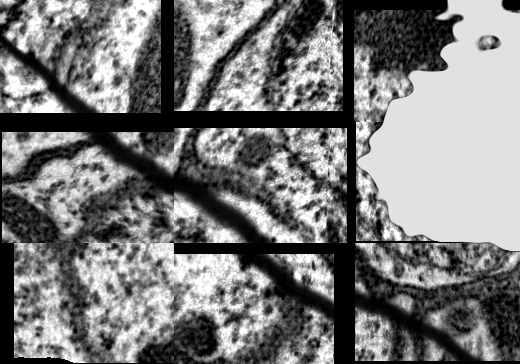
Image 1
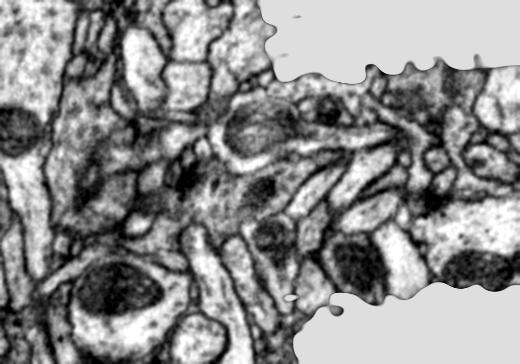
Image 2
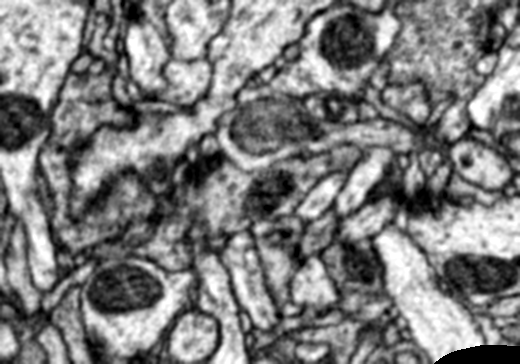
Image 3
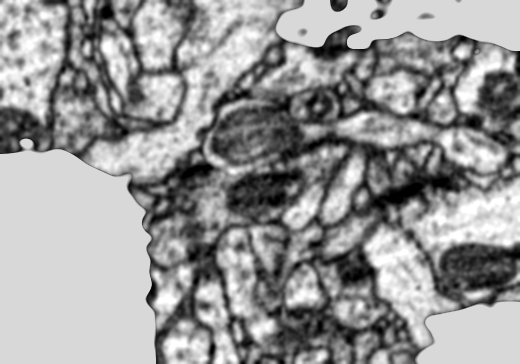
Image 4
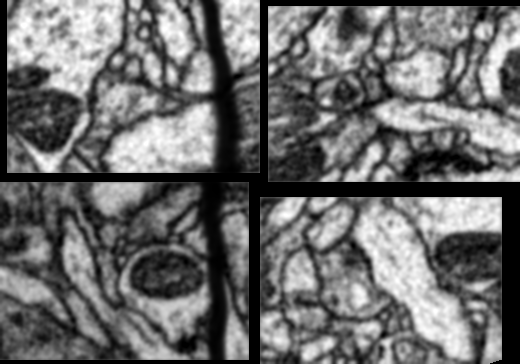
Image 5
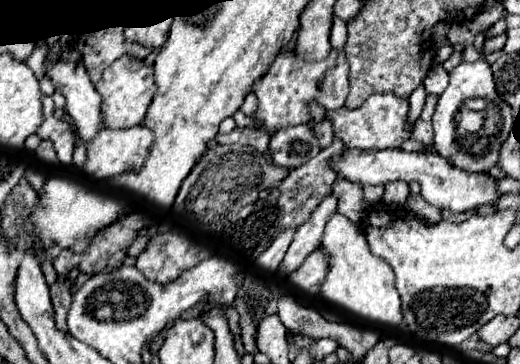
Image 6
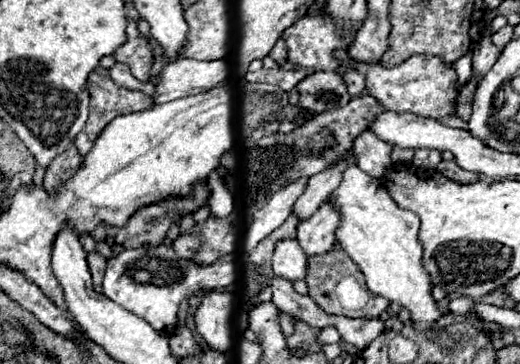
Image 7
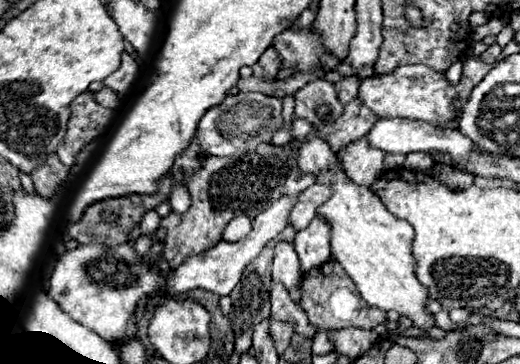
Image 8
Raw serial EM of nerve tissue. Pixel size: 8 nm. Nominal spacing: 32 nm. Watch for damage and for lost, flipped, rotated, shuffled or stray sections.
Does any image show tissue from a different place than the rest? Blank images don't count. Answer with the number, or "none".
1

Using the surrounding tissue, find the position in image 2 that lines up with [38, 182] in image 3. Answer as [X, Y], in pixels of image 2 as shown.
[42, 184]

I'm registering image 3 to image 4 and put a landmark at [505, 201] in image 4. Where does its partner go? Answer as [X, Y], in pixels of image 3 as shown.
[508, 220]

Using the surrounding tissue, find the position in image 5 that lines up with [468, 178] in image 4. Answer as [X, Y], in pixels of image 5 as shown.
[491, 158]

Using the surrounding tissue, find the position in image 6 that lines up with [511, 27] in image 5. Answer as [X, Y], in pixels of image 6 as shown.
[462, 78]

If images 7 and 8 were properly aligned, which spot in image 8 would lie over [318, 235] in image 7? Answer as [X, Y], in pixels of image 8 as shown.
[315, 243]

